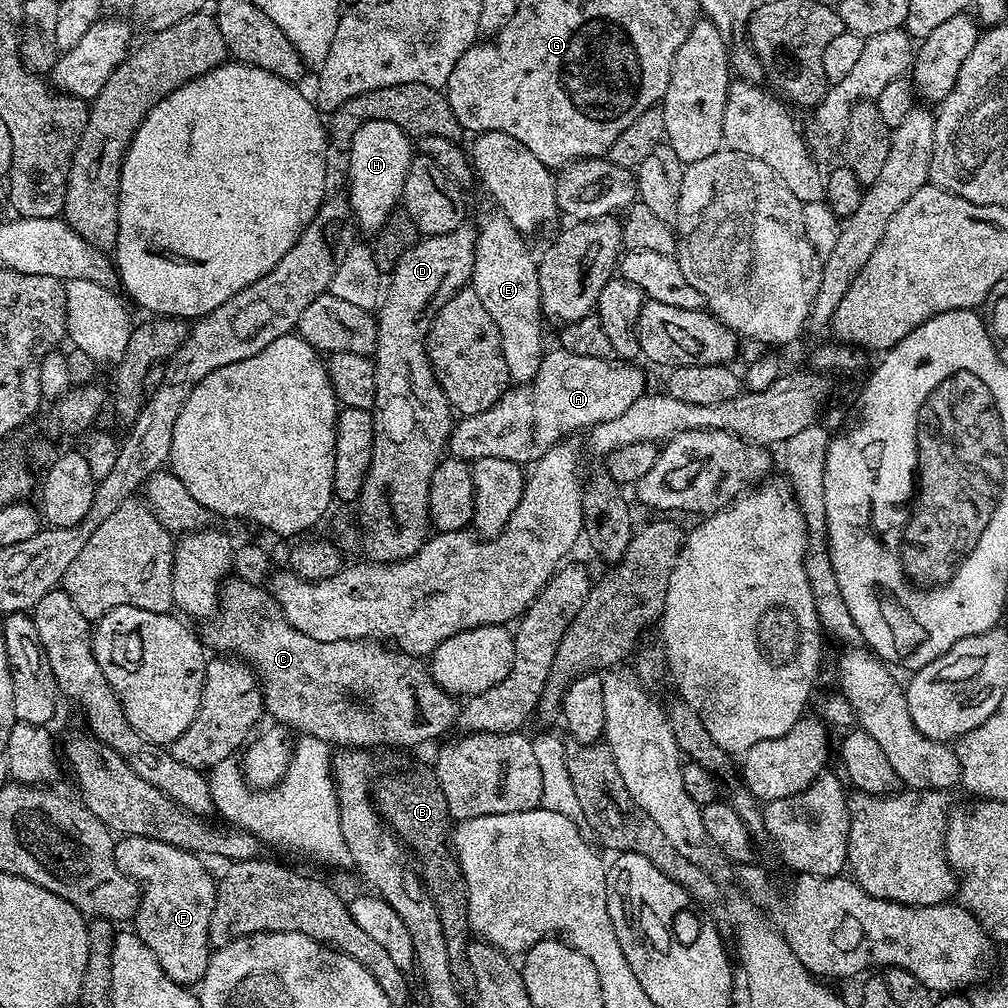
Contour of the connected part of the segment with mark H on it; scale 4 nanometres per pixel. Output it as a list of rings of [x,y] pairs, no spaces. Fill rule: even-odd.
[[[366,122],[358,126],[352,145],[346,149],[348,156],[348,205],[352,208],[354,224],[368,234],[376,233],[386,218],[401,203],[406,174],[414,155],[414,144],[407,132],[394,122]]]

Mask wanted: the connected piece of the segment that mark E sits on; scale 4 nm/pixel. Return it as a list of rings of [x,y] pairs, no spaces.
[[[502,214],[488,216],[478,224],[476,253],[470,286],[478,294],[486,314],[498,326],[502,358],[506,358],[509,381],[528,384],[538,374],[546,351],[540,311],[537,257],[532,256],[525,237]]]

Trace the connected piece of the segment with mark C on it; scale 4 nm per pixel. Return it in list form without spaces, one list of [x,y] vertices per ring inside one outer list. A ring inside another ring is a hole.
[[[228,578],[221,587],[219,598],[218,615],[209,619],[205,623],[209,624],[202,631],[203,643],[213,653],[231,654],[252,665],[264,695],[264,711],[269,717],[273,716],[272,720],[277,725],[344,750],[376,750],[379,744],[412,748],[415,744],[424,744],[427,740],[446,735],[452,724],[454,728],[457,723],[457,697],[436,684],[429,665],[423,659],[392,646],[383,648],[384,644],[376,638],[332,642],[310,638],[287,621],[283,606],[264,586]],[[351,696],[364,700],[364,704],[351,704],[348,701]]]

